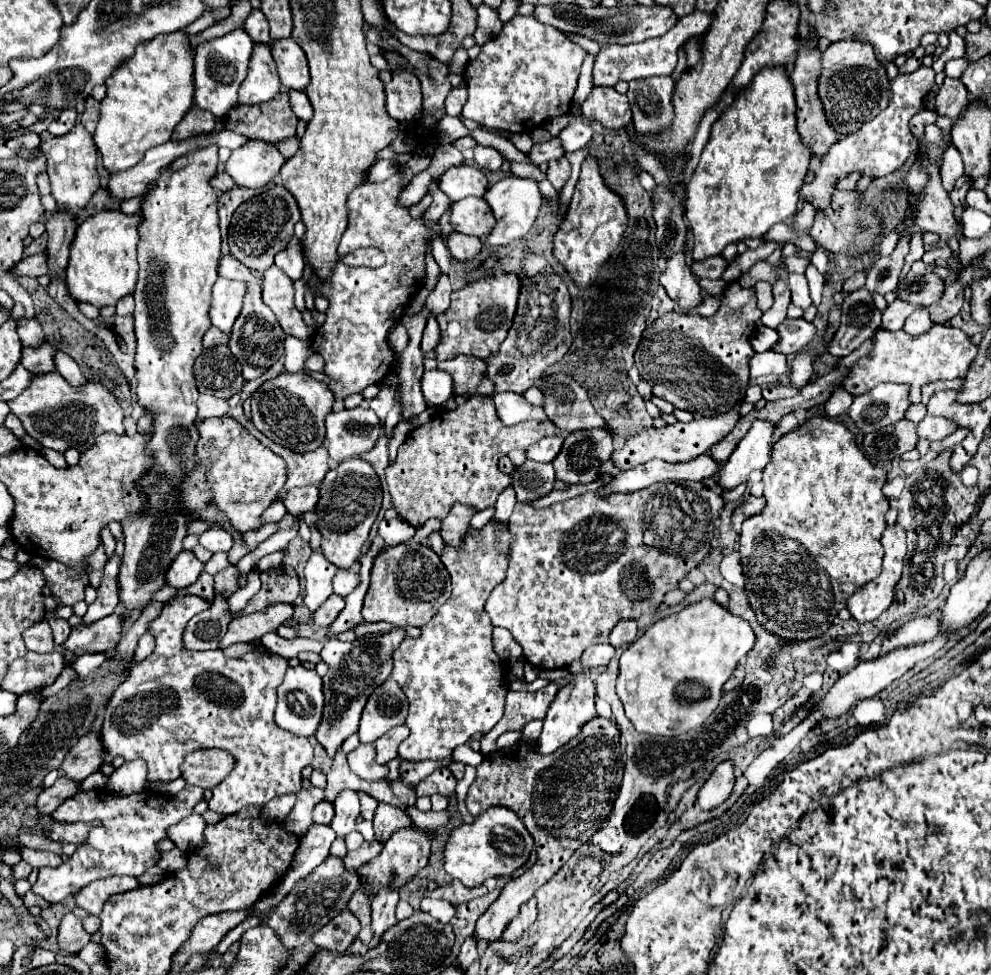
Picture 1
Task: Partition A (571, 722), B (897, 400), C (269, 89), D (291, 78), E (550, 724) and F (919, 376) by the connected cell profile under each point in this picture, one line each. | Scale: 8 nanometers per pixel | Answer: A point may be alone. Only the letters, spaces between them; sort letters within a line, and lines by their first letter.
A E
B
C
D
F

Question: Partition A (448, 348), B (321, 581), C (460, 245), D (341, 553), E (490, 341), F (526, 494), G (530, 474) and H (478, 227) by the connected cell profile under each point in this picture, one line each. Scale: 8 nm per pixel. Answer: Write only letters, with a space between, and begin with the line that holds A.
A E
B
C
D
F G
H

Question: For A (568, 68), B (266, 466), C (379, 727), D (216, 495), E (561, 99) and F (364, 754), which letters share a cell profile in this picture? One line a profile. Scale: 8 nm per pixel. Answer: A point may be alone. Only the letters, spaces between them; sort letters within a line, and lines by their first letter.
A E
B D
C
F

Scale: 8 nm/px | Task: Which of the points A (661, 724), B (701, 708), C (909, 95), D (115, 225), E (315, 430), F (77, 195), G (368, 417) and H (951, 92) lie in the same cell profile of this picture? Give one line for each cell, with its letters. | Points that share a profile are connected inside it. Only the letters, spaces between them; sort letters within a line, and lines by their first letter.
A B
C
D
E
F
G
H

